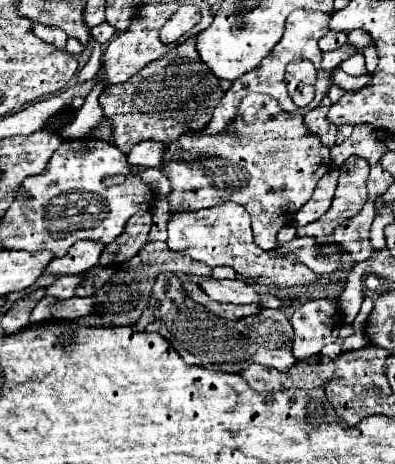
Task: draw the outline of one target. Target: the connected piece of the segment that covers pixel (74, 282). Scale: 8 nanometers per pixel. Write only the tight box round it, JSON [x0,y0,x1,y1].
[46,274,86,298]

